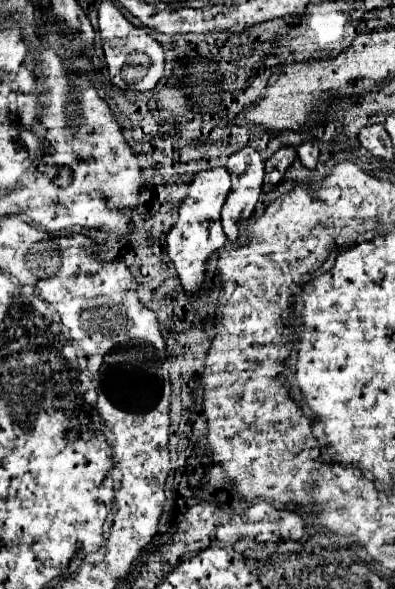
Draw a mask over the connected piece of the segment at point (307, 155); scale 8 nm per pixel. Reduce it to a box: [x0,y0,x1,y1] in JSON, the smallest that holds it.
[296,140,318,168]

